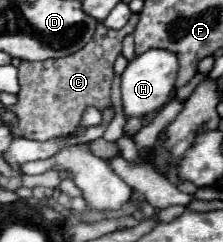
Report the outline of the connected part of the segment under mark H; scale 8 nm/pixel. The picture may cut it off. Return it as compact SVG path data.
M148 50L136 56L122 74L122 104L128 118L144 116L160 110L174 92L174 82L178 76L178 56L170 54L170 50Z

